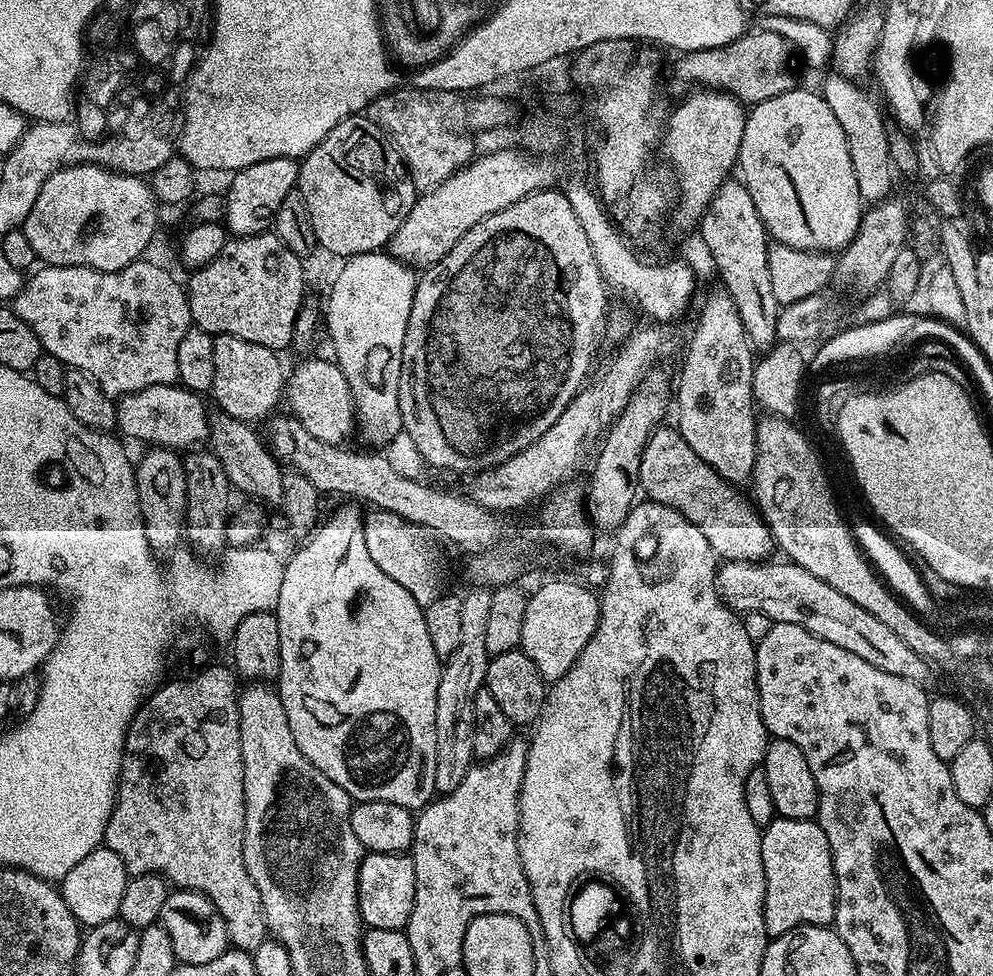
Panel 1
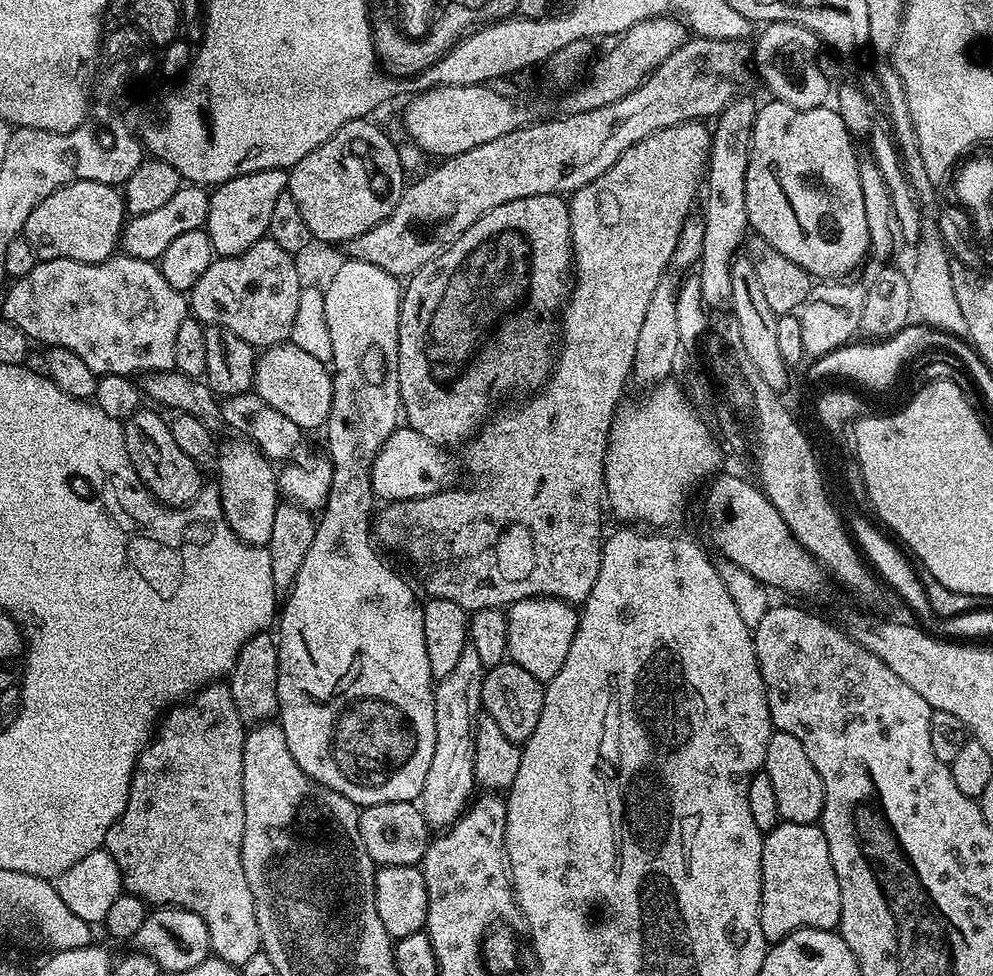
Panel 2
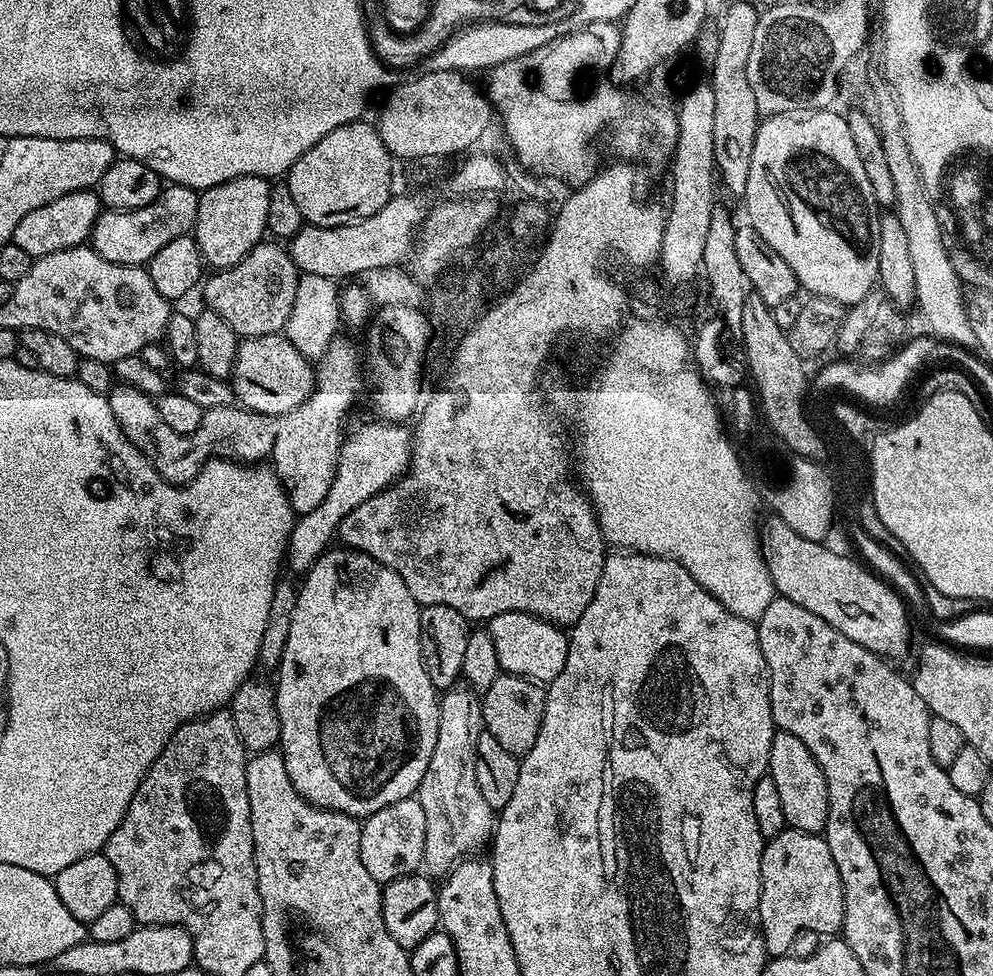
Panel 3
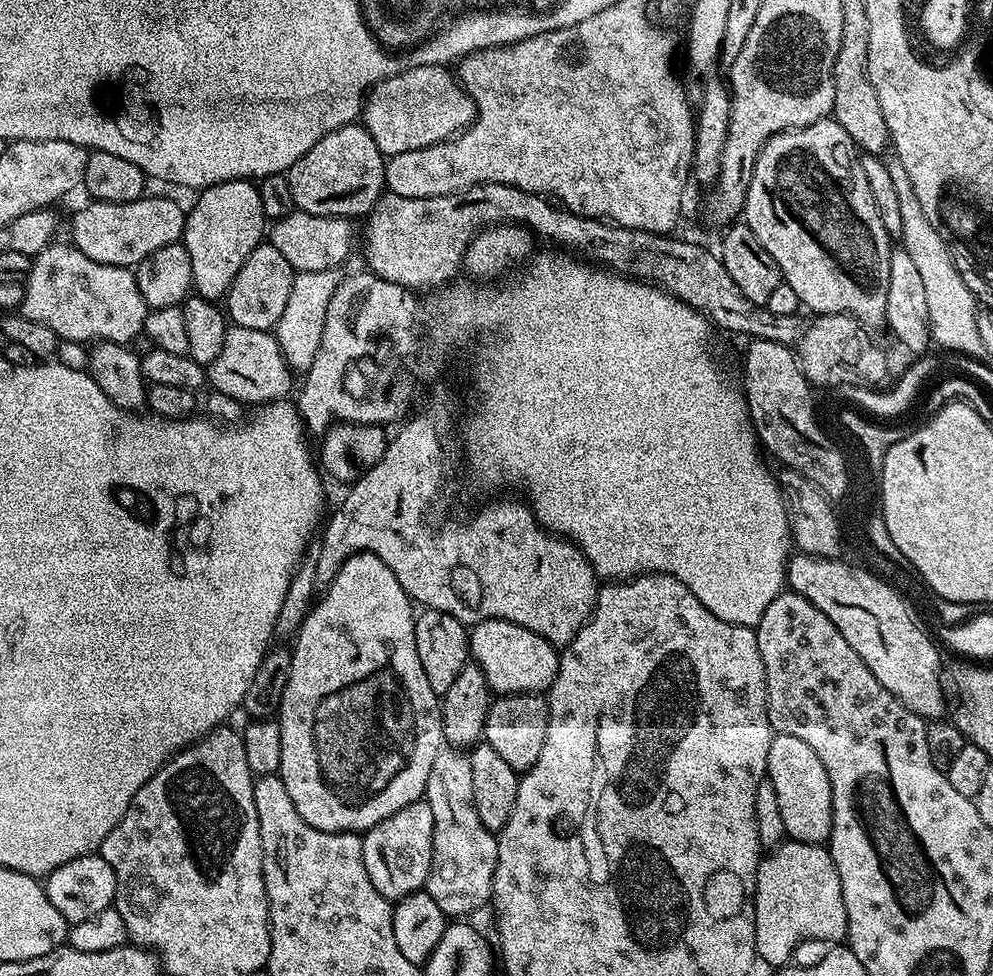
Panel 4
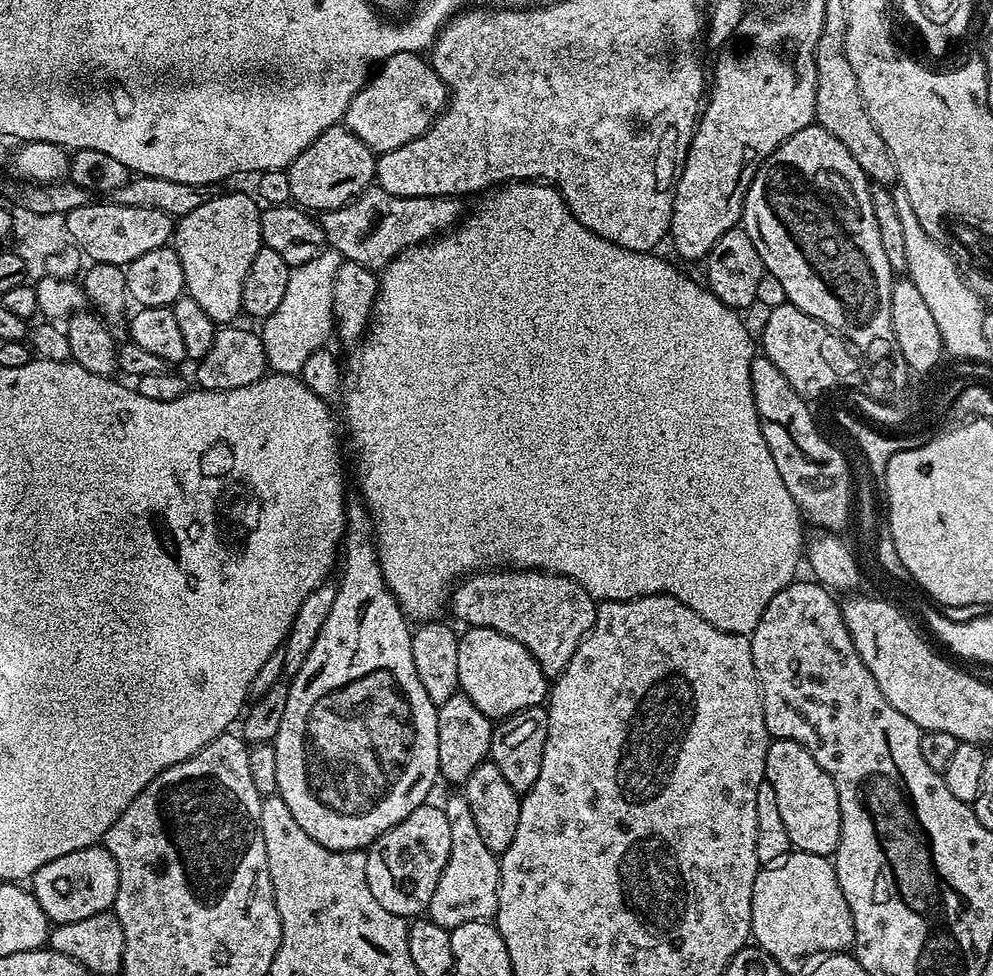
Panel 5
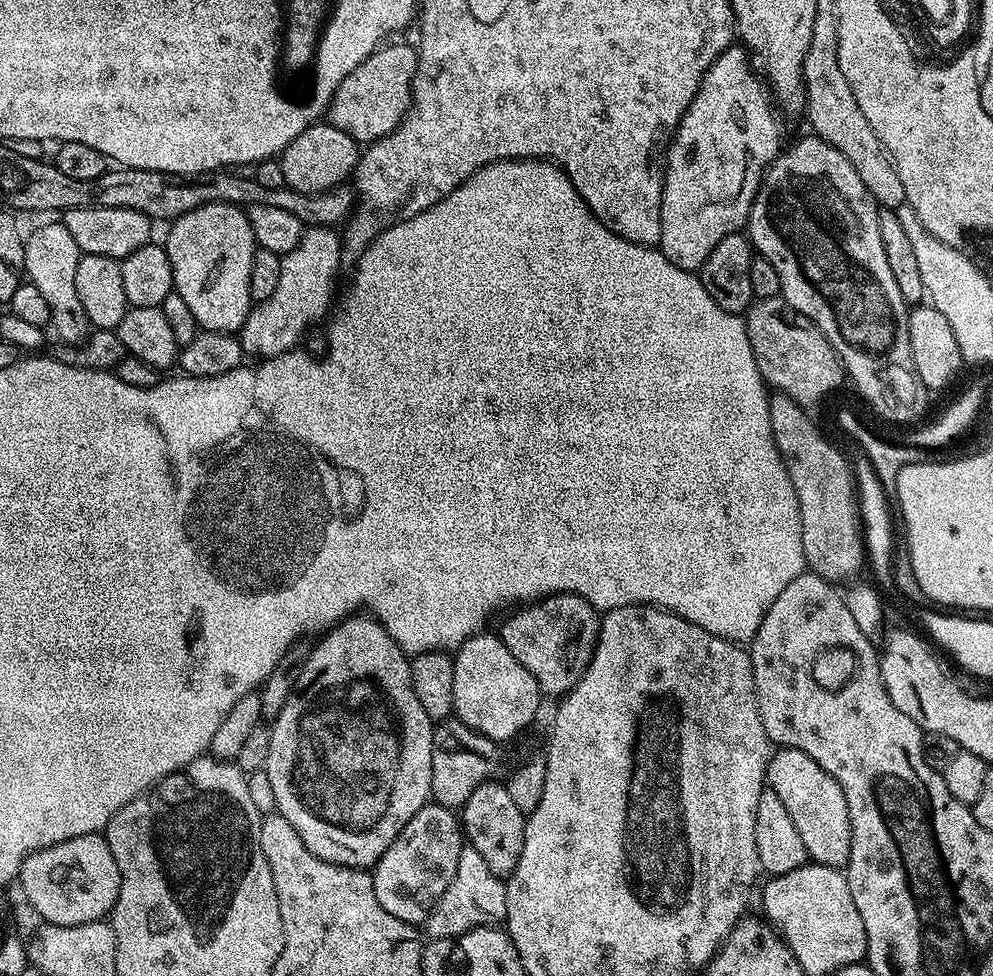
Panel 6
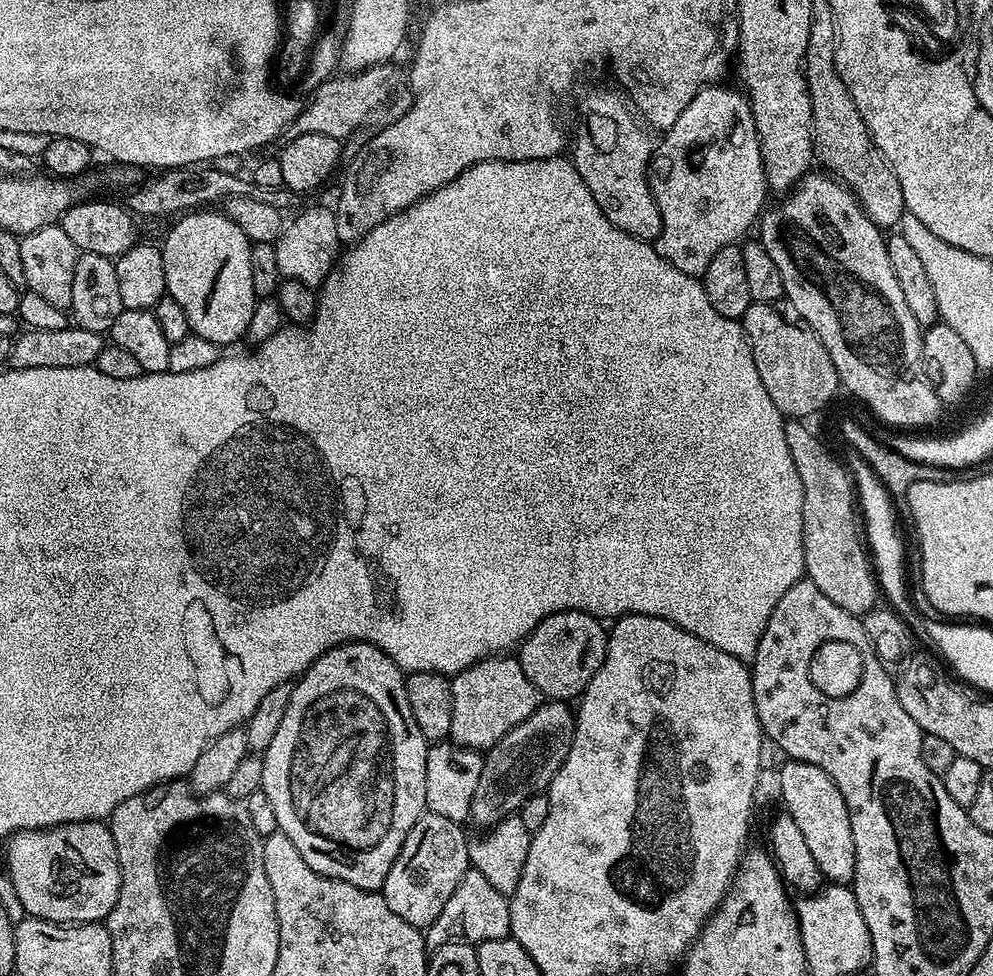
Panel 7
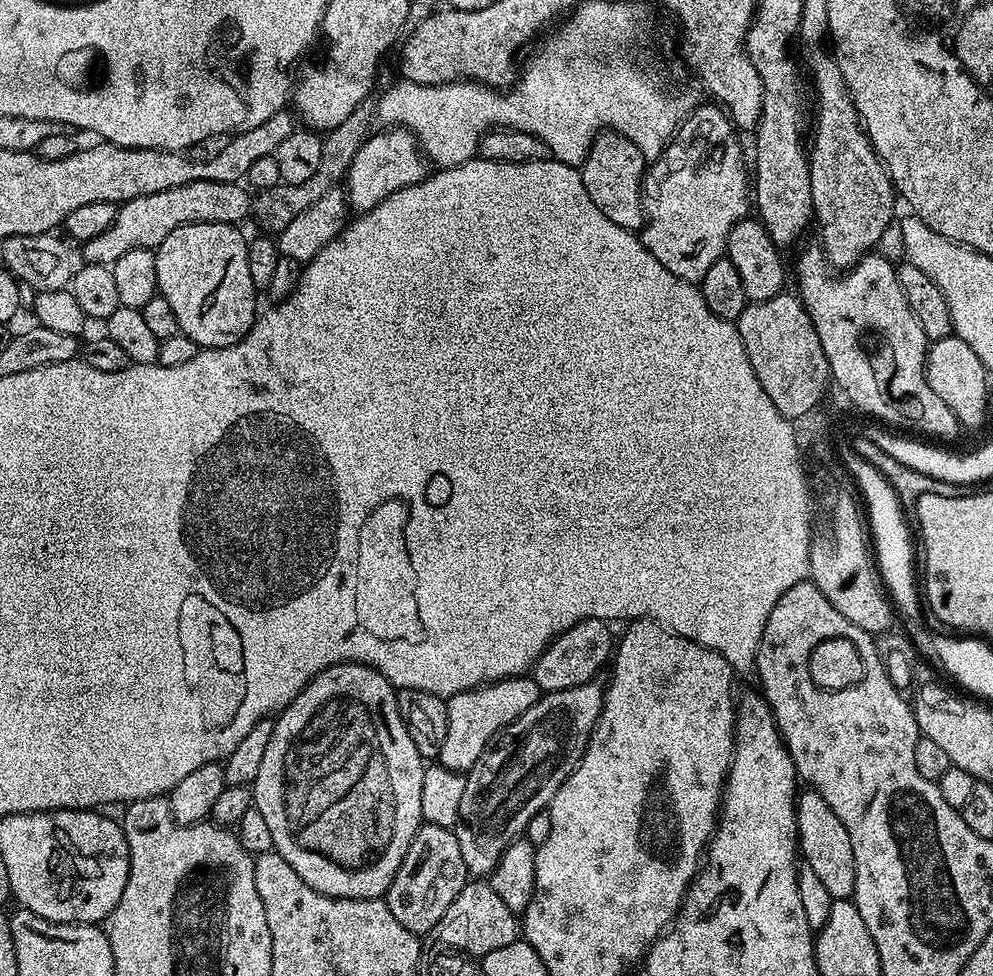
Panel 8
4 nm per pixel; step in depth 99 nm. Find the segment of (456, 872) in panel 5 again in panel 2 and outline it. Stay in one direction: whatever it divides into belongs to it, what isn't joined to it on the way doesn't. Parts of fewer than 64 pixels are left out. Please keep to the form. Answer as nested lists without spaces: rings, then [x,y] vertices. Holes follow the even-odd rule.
[[[469,646],[462,650],[462,658],[458,658],[458,663],[454,666],[454,670],[450,670],[450,674],[446,674],[446,678],[439,680],[434,688],[436,693],[436,697],[434,698],[434,730],[436,731],[436,745],[434,746],[434,758],[430,758],[430,770],[426,773],[426,782],[420,791],[418,804],[424,813],[425,820],[436,830],[447,830],[451,828],[452,823],[466,811],[470,801],[473,799],[474,791],[472,792],[472,788],[475,789],[477,787],[476,775],[474,774],[474,754],[476,753],[474,750],[474,734],[476,733],[476,719],[482,715],[480,699],[482,698],[482,682],[484,681],[485,671],[486,669],[482,662],[482,658],[478,658],[478,650],[474,650]]]

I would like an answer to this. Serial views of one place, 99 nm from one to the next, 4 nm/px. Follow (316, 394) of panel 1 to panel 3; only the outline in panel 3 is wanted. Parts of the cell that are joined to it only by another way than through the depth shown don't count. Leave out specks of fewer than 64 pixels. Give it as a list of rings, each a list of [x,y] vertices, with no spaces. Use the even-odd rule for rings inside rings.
[[[275,332],[241,339],[230,383],[236,391],[237,401],[249,412],[282,418],[310,398],[316,385],[316,373],[313,361],[298,354],[294,342],[290,342],[287,336]]]

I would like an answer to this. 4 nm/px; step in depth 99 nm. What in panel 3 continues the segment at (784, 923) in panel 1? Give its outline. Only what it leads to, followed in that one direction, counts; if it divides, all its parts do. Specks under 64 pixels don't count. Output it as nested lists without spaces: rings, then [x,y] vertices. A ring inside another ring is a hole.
[[[785,827],[774,839],[767,841],[762,854],[762,890],[760,891],[760,933],[764,935],[764,951],[769,957],[783,956],[788,948],[796,940],[799,932],[821,932],[821,937],[832,938],[844,927],[844,891],[842,890],[842,878],[838,874],[838,865],[834,862],[834,854],[830,854],[830,846],[823,835],[815,832],[803,832],[797,828]]]

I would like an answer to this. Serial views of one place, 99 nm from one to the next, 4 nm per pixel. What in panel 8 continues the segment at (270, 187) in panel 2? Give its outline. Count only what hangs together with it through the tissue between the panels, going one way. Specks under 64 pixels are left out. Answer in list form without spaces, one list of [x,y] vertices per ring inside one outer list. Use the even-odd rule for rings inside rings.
[[[183,224],[178,230],[170,230],[156,253],[156,291],[166,298],[178,318],[180,332],[189,336],[200,350],[225,348],[237,344],[252,329],[258,315],[256,296],[258,290],[250,282],[250,270],[246,263],[248,240],[239,227],[230,224]]]

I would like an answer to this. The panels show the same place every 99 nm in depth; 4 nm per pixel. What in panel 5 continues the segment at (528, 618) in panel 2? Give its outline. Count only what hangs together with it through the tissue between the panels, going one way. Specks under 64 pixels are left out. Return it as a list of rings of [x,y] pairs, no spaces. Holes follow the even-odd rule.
[[[468,628],[459,633],[460,641],[458,642],[458,682],[460,683],[459,691],[482,714],[486,714],[488,719],[493,722],[505,720],[510,714],[518,714],[527,708],[538,708],[545,703],[546,697],[550,691],[549,677],[545,676],[542,666],[522,646],[522,642],[514,642],[506,634],[498,634],[498,630],[489,628]]]

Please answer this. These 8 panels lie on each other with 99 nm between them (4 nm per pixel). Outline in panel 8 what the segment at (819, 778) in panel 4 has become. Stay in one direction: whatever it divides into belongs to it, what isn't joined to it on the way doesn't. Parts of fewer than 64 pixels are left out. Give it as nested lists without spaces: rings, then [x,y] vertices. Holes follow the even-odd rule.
[[[815,790],[801,791],[796,802],[796,835],[798,848],[806,866],[818,874],[826,890],[833,896],[835,892],[844,892],[854,897],[856,867],[854,866],[854,846],[850,844],[850,834],[842,826],[842,818],[826,804],[826,798]]]

